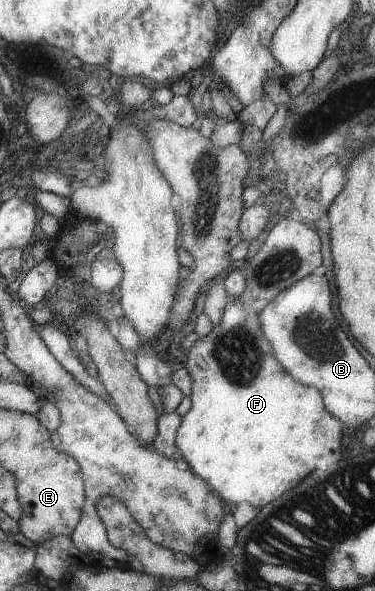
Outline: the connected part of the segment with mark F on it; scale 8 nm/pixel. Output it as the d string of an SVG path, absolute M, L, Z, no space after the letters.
M227 297L220 322L212 325L212 329L208 334L200 336L192 343L188 349L188 353L186 353L186 363L184 365L190 376L191 390L189 391L189 398L191 399L191 406L184 413L184 417L181 417L180 425L176 429L175 446L180 451L180 455L182 455L184 466L190 469L191 473L196 475L198 479L202 479L206 483L206 487L210 487L210 491L214 491L222 503L229 505L231 503L238 504L246 501L252 507L264 507L266 503L274 501L284 491L288 491L294 485L298 485L312 469L316 469L320 465L326 467L326 465L332 465L332 463L338 461L338 457L340 457L340 445L338 445L338 441L340 441L340 429L342 429L340 421L334 421L330 417L330 413L324 407L320 391L317 391L313 387L297 383L296 380L292 379L280 367L280 364L277 363L274 355L272 355L270 343L264 339L264 335L260 331L258 313L246 313L241 297Z

